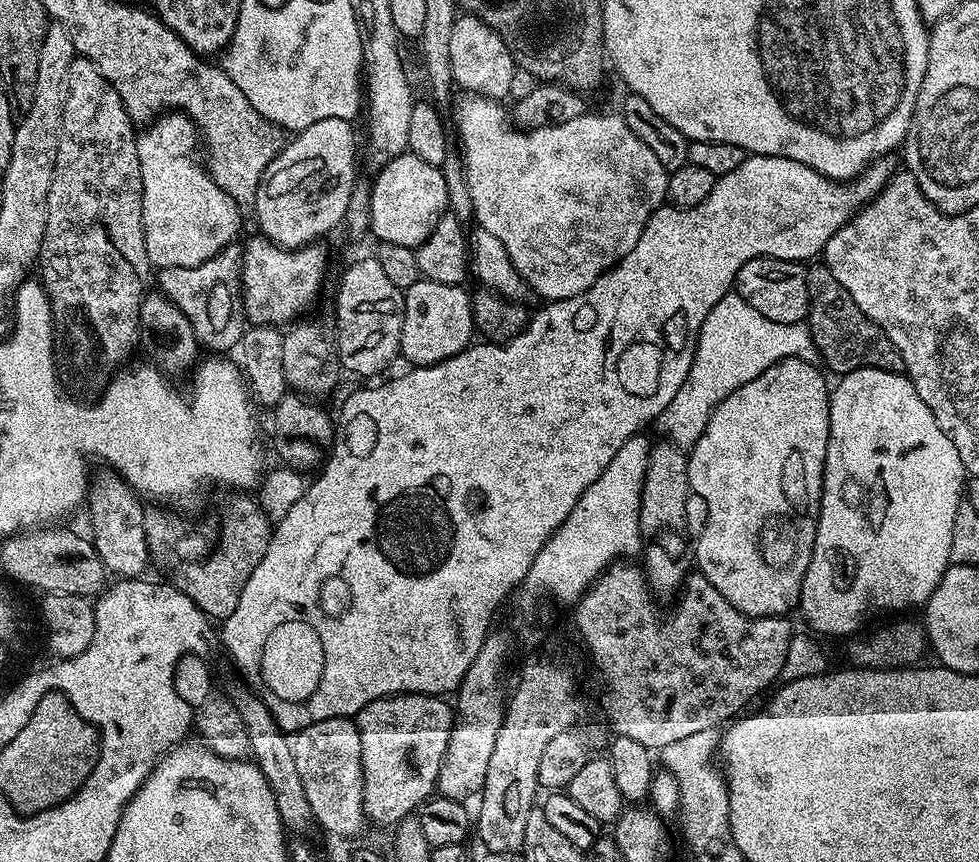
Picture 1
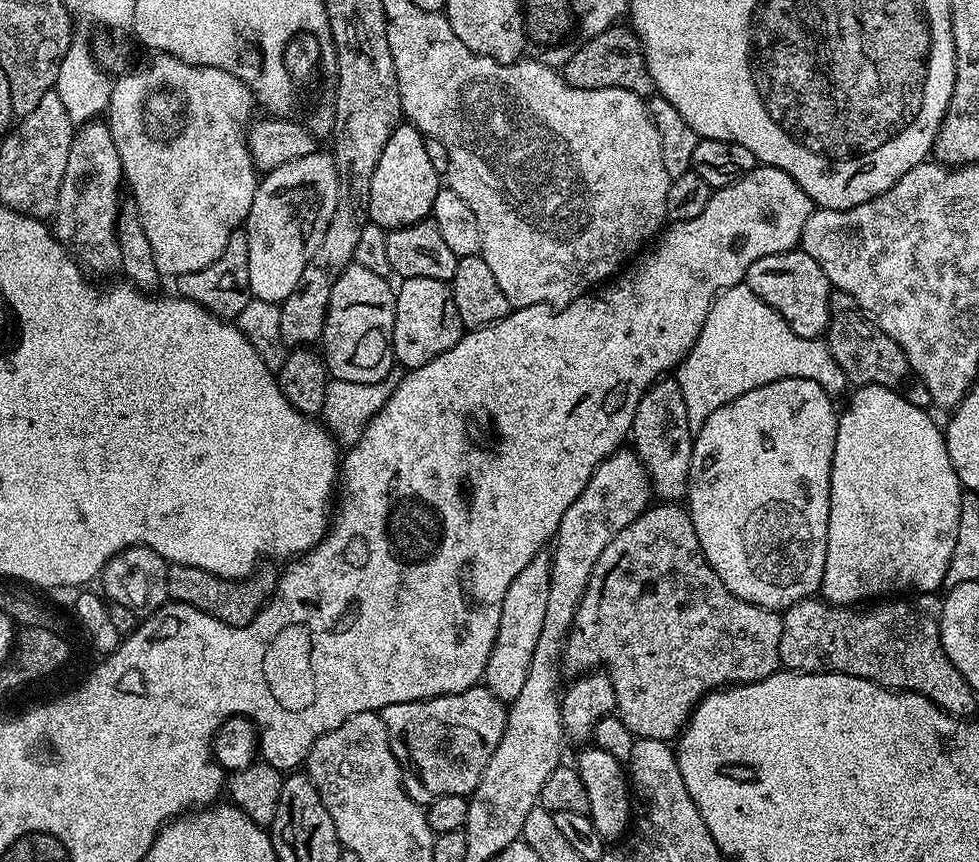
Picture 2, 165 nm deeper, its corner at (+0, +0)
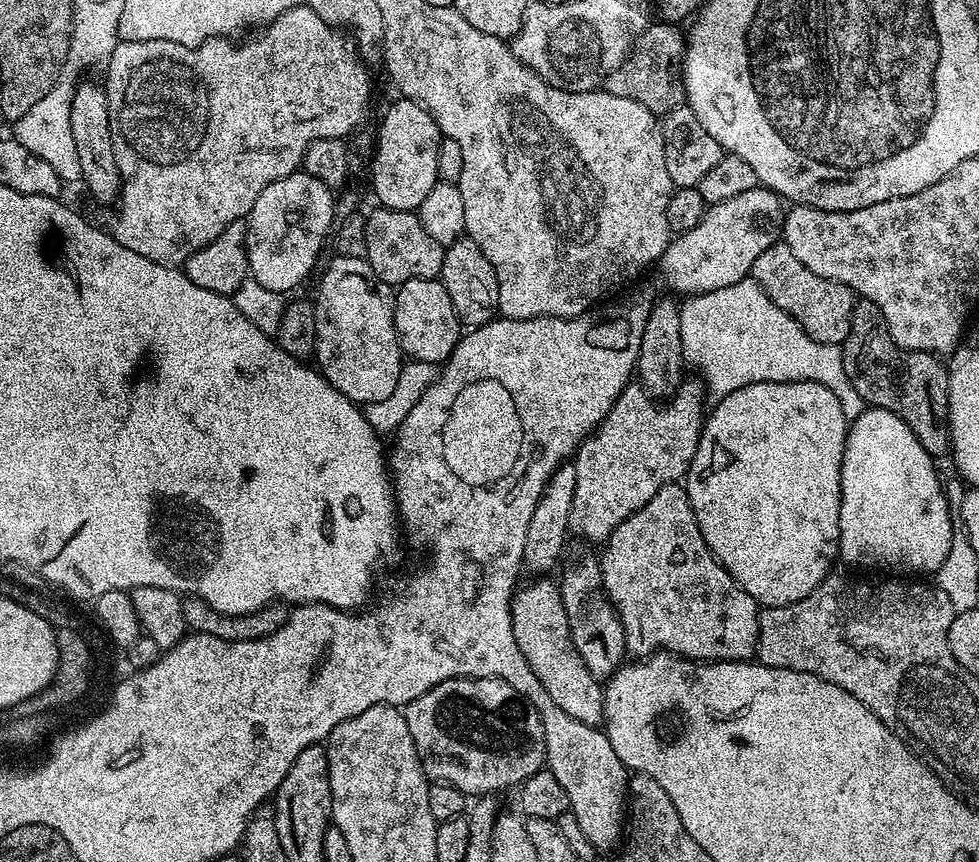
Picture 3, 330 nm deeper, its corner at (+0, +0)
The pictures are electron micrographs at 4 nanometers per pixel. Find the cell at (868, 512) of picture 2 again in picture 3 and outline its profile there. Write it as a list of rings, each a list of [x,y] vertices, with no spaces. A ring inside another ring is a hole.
[[[865,407],[861,416],[849,423],[848,437],[846,438],[846,446],[844,447],[844,457],[842,458],[842,474],[840,475],[840,555],[841,561],[845,560],[848,564],[853,564],[856,568],[877,568],[878,571],[884,572],[889,568],[892,574],[907,574],[912,578],[924,578],[927,574],[935,574],[942,566],[942,562],[946,562],[946,554],[950,554],[950,542],[952,541],[952,533],[954,531],[954,516],[950,511],[948,495],[944,493],[944,484],[940,476],[936,473],[937,461],[922,446],[922,442],[918,442],[918,438],[914,434],[914,430],[910,430],[910,426],[906,426],[906,422],[902,422],[902,418],[898,414],[894,414],[885,408]]]

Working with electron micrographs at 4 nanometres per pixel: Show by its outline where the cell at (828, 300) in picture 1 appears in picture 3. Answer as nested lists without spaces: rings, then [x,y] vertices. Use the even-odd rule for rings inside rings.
[[[863,298],[857,299],[852,311],[850,334],[842,345],[846,375],[854,382],[854,390],[862,394],[865,405],[873,408],[885,408],[902,418],[910,430],[922,442],[922,446],[934,458],[947,453],[950,448],[948,438],[948,370],[945,361],[931,352],[910,352],[900,348],[890,338],[890,330],[882,318],[882,310],[874,306],[874,302]]]

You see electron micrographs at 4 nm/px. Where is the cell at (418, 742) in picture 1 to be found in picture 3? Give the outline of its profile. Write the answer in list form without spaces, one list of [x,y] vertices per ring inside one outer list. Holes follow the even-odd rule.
[[[465,676],[461,680],[447,680],[403,705],[402,711],[428,780],[458,786],[458,790],[469,797],[500,794],[503,788],[515,789],[523,780],[530,778],[530,774],[545,767],[546,738],[542,718],[531,704],[518,695],[514,686],[504,680]]]

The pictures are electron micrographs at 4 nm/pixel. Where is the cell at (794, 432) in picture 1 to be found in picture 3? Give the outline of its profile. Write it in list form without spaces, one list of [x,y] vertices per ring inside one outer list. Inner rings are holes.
[[[758,382],[754,386],[742,386],[742,390],[734,390],[734,394],[721,396],[713,404],[716,405],[713,408],[711,405],[707,413],[704,428],[700,432],[698,450],[694,454],[686,477],[690,506],[702,530],[702,538],[708,549],[716,555],[721,566],[735,578],[742,590],[746,590],[746,594],[750,594],[750,598],[756,600],[757,604],[764,608],[777,608],[790,602],[798,602],[823,584],[824,579],[833,571],[832,563],[837,563],[840,555],[840,475],[850,422],[842,414],[838,398],[834,398],[834,394],[818,382],[785,384]]]

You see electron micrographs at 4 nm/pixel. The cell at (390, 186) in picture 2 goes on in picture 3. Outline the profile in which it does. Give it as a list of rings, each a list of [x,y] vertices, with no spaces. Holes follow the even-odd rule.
[[[396,98],[384,112],[376,132],[376,153],[372,156],[372,192],[390,210],[416,212],[426,194],[438,183],[440,127],[430,114],[413,100]]]

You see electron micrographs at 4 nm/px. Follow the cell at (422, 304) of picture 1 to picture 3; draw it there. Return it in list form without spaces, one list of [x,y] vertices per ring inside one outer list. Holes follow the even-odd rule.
[[[439,279],[411,280],[395,289],[394,299],[394,326],[401,353],[409,361],[443,365],[462,335],[462,325],[456,316],[454,302],[450,302],[450,294],[446,294],[446,286]]]

